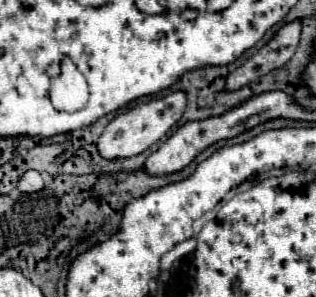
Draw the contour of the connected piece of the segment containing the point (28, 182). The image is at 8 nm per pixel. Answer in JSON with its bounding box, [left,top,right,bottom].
[18,171,44,193]

